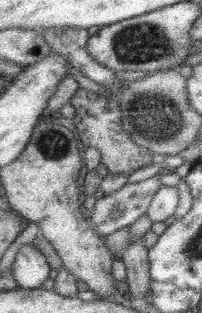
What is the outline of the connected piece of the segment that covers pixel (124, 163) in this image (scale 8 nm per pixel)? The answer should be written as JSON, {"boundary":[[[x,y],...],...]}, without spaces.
{"boundary":[[[77,89],[70,98],[74,106],[74,117],[71,123],[78,129],[79,139],[84,147],[95,147],[100,153],[100,165],[109,174],[132,174],[138,169],[150,165],[151,152],[135,144],[133,138],[122,128],[122,113],[118,102],[111,97],[104,97],[85,89]]]}

